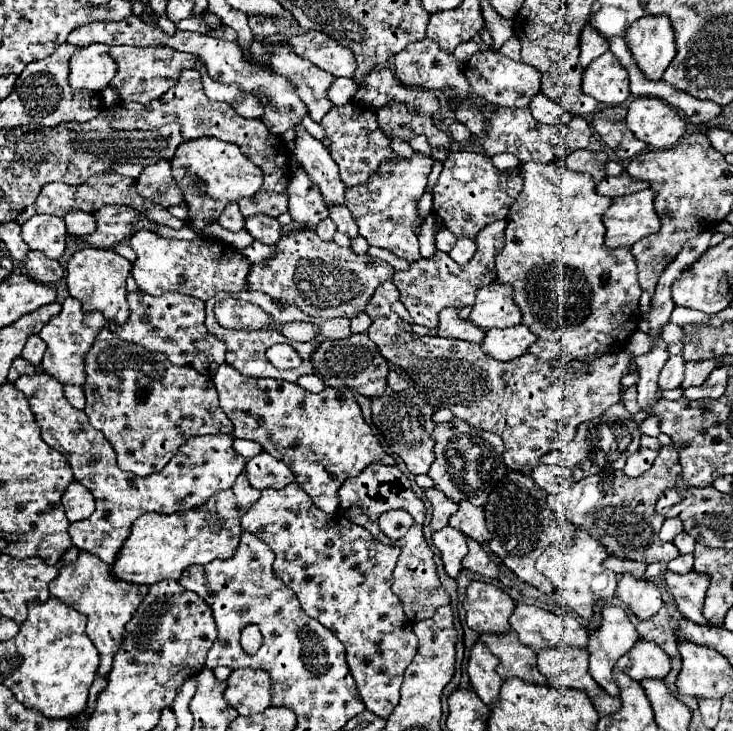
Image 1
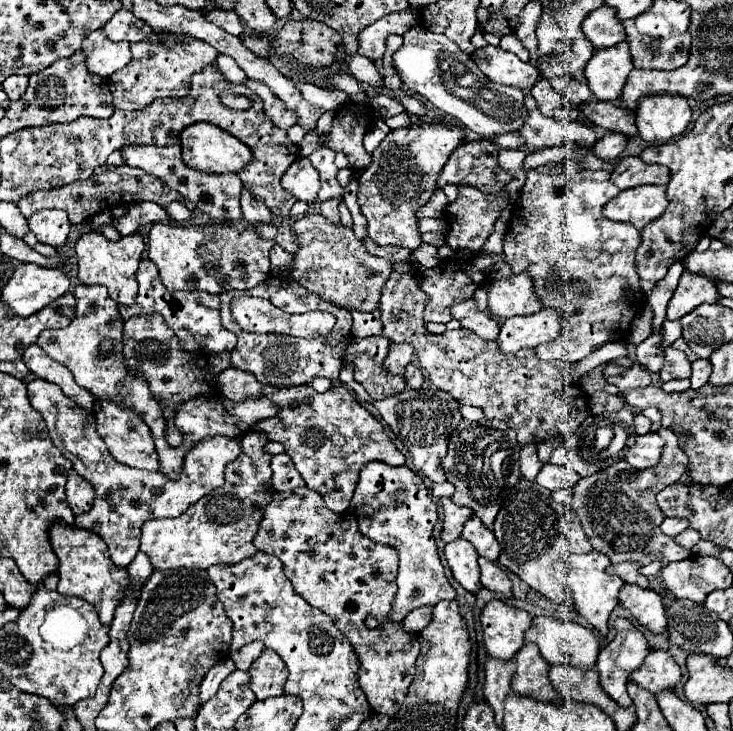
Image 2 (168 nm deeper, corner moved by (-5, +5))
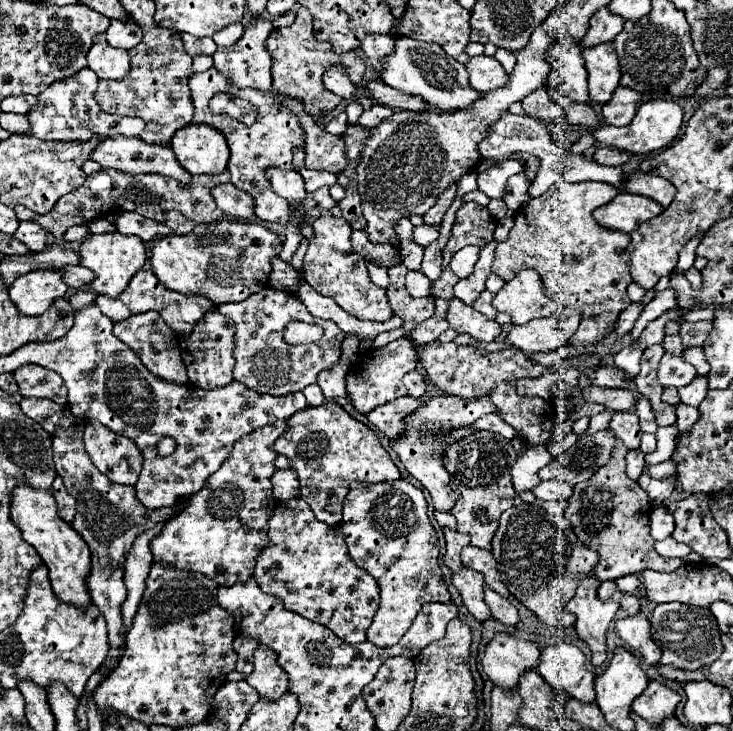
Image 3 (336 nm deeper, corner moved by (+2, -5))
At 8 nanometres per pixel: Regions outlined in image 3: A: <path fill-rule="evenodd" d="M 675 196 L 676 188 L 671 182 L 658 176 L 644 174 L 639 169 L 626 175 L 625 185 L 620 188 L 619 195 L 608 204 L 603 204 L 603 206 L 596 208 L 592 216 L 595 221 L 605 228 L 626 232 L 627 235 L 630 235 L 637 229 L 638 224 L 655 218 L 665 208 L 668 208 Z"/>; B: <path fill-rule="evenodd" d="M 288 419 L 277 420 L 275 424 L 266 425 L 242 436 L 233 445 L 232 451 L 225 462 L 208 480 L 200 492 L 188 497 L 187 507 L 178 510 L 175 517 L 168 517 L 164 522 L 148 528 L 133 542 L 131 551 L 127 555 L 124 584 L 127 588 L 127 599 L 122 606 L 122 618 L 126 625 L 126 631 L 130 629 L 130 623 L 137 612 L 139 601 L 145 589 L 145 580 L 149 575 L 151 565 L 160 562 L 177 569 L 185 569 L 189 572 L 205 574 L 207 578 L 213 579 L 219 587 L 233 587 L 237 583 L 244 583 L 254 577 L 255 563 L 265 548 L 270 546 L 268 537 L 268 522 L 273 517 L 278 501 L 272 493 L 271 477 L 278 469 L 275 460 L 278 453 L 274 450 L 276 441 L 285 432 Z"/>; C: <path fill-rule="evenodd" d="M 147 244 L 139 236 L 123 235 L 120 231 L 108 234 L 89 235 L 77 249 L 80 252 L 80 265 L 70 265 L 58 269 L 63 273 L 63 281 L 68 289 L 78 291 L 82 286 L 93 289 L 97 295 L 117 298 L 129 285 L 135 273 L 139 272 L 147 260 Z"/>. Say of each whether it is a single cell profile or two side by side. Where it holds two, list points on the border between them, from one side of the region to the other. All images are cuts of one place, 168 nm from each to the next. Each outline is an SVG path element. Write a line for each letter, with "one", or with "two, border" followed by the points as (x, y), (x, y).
A: two, border (620, 192), (627, 191), (646, 195), (657, 201), (664, 208)
B: two, border (170, 518), (150, 543), (154, 560)
C: two, border (80, 265), (87, 267), (95, 276), (89, 287)

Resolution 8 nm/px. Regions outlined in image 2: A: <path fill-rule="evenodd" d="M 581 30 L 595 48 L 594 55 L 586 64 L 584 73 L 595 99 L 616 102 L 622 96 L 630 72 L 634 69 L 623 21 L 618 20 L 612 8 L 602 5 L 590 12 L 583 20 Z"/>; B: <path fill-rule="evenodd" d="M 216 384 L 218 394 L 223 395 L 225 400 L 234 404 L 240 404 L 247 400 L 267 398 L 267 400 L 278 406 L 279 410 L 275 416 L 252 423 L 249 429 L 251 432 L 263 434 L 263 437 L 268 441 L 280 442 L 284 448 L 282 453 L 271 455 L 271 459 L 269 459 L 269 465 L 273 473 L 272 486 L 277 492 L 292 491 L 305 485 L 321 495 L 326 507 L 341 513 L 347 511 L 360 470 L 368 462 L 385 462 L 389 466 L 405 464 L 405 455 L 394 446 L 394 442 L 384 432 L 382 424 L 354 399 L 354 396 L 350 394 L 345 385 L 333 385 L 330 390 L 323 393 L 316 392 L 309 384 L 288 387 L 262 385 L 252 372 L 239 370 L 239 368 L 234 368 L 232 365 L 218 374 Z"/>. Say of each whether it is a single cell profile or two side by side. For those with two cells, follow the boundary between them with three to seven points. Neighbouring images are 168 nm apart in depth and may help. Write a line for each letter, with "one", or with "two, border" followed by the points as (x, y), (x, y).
A: two, border (624, 41), (619, 41), (610, 47), (595, 50)
B: two, border (284, 450), (295, 467), (305, 484)

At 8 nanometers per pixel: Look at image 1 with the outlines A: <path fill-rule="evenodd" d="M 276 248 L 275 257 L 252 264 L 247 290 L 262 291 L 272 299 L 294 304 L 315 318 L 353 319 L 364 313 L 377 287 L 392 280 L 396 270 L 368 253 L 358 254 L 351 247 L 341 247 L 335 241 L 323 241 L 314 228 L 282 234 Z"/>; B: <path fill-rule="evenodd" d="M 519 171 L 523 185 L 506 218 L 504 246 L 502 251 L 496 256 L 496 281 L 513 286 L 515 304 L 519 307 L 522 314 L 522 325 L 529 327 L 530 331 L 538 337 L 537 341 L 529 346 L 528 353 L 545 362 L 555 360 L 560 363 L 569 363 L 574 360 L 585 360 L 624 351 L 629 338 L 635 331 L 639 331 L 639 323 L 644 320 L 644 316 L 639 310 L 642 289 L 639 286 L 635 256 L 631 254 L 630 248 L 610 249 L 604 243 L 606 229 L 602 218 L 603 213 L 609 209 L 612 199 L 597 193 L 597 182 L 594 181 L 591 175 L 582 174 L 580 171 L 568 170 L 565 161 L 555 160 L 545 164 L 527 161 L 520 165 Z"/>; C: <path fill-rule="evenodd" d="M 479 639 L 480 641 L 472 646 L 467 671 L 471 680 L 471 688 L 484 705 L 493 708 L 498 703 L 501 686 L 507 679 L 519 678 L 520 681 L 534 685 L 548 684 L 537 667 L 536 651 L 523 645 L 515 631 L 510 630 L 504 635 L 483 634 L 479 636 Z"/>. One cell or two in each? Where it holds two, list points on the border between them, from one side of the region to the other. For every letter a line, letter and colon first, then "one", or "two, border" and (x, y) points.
A: one
B: one
C: two, border (479, 641), (498, 659), (499, 663), (495, 670), (503, 680)

